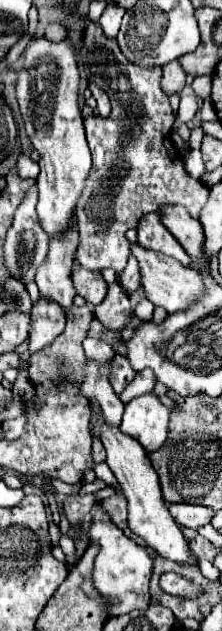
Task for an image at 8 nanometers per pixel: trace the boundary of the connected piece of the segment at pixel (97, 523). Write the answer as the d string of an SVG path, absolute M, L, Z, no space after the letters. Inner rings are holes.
M100 505L92 511L92 527L90 527L90 541L100 543L100 553L94 563L94 585L96 589L108 597L110 615L124 615L132 609L146 609L150 595L148 595L148 581L152 575L152 555L148 547L136 545L130 541L100 509ZM130 545L130 547L128 547Z

